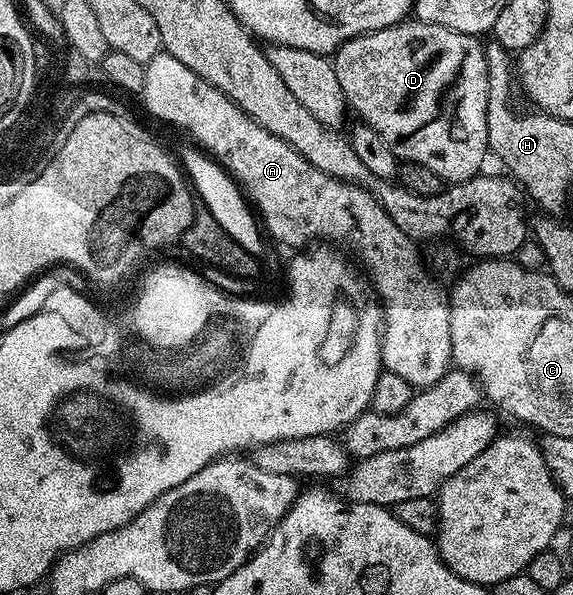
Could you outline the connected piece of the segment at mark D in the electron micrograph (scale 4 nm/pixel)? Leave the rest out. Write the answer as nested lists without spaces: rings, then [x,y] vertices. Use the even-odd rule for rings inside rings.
[[[406,19],[397,25],[383,27],[379,31],[371,31],[359,35],[350,41],[344,41],[337,48],[337,52],[332,54],[332,65],[335,75],[338,76],[339,84],[343,89],[343,95],[348,101],[348,108],[353,113],[357,112],[362,122],[371,126],[375,131],[379,131],[379,139],[391,147],[391,151],[396,155],[398,162],[408,163],[413,167],[420,167],[427,171],[435,171],[444,182],[457,184],[469,181],[478,176],[485,165],[485,157],[489,153],[489,140],[487,139],[487,103],[489,102],[489,76],[487,75],[487,59],[485,58],[485,45],[478,38],[451,31],[447,27],[439,27],[435,23],[427,23],[416,19]]]

